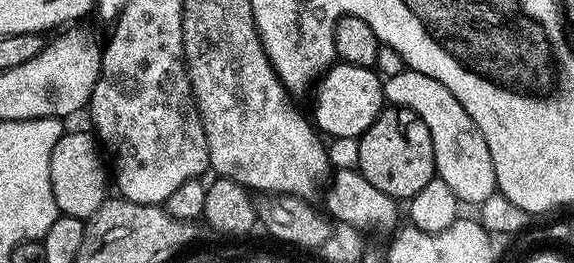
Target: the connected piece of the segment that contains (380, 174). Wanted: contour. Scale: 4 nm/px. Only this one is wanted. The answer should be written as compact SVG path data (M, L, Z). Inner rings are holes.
M387 105L378 113L374 123L362 133L358 144L359 162L356 168L364 176L364 180L372 184L372 188L380 188L380 192L384 192L389 198L411 200L436 176L432 152L432 132L428 132L428 124L424 124L424 120L420 120L420 116L416 116L416 112L408 108Z

